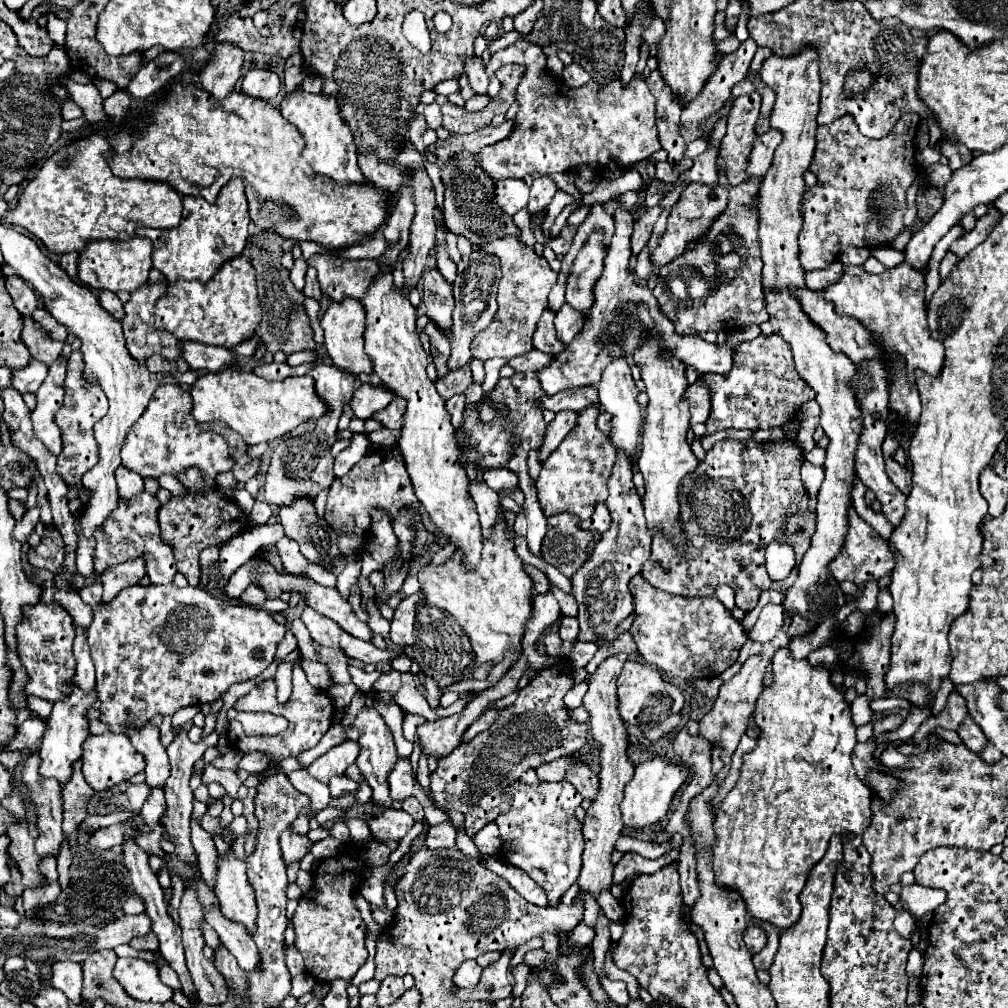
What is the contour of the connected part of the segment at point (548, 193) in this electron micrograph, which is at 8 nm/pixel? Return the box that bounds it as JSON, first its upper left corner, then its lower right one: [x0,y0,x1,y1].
[527,176,557,212]

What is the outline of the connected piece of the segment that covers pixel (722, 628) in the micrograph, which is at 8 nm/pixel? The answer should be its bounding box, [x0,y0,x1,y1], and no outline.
[631,576,747,680]

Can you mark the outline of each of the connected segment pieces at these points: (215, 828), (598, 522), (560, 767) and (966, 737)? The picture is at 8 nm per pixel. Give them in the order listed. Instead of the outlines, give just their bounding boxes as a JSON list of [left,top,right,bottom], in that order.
[[197,812,235,844],[579,504,611,560],[535,756,571,782],[957,716,989,752]]

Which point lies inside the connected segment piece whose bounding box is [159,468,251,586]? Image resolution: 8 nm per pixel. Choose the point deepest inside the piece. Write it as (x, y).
(202, 518)

